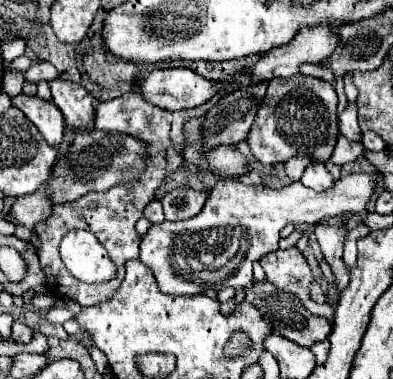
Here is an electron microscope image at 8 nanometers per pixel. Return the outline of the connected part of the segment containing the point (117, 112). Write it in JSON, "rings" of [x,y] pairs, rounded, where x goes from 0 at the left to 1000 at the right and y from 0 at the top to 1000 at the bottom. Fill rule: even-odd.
{"rings":[[[341,240],[316,245],[300,261],[249,272],[239,340],[244,346],[300,346],[300,351],[321,351],[321,356],[336,356],[336,361],[356,367],[372,388],[372,404],[366,404],[372,441],[351,472],[341,472],[341,478],[321,478],[321,483],[295,488],[295,493],[285,493],[265,509],[209,515],[198,530],[178,530],[168,541],[142,541],[137,562],[117,583],[107,583],[87,599],[87,615],[102,631],[102,652],[97,652],[102,699],[117,720],[117,752],[122,752],[127,773],[158,778],[158,784],[173,784],[173,789],[193,789],[209,810],[249,805],[249,799],[290,784],[290,773],[300,768],[300,757],[310,747],[310,731],[321,720],[321,710],[316,710],[321,689],[351,678],[356,620],[346,615],[346,583],[361,573],[366,546],[392,525],[397,499],[415,485],[422,467],[422,398],[433,388],[438,314],[443,314],[443,303],[433,293],[402,288],[402,282],[361,266],[361,251],[341,245]],[[178,604],[219,604],[219,609],[234,609],[249,625],[249,636],[270,652],[280,683],[300,704],[295,736],[285,736],[275,747],[224,752],[224,747],[209,747],[209,741],[188,736],[168,715],[163,694],[148,678],[148,641],[153,641],[158,620],[173,615]]]}

